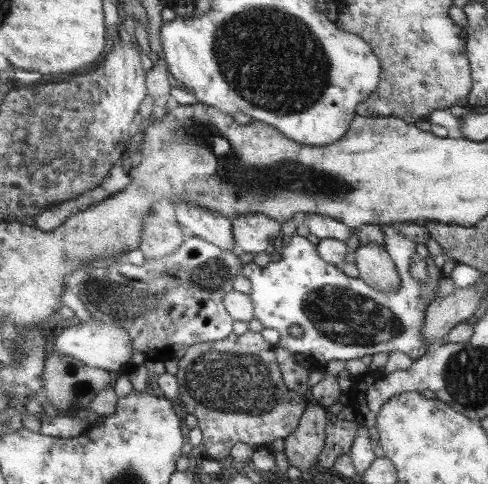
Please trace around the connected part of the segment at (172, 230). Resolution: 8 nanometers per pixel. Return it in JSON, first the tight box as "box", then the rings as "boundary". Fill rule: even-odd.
{"box":[138,210,183,259],"boundary":[[[152,210],[149,215],[145,215],[143,235],[138,245],[144,259],[165,257],[183,244],[179,227],[175,227],[175,224],[163,220],[153,212]]]}

